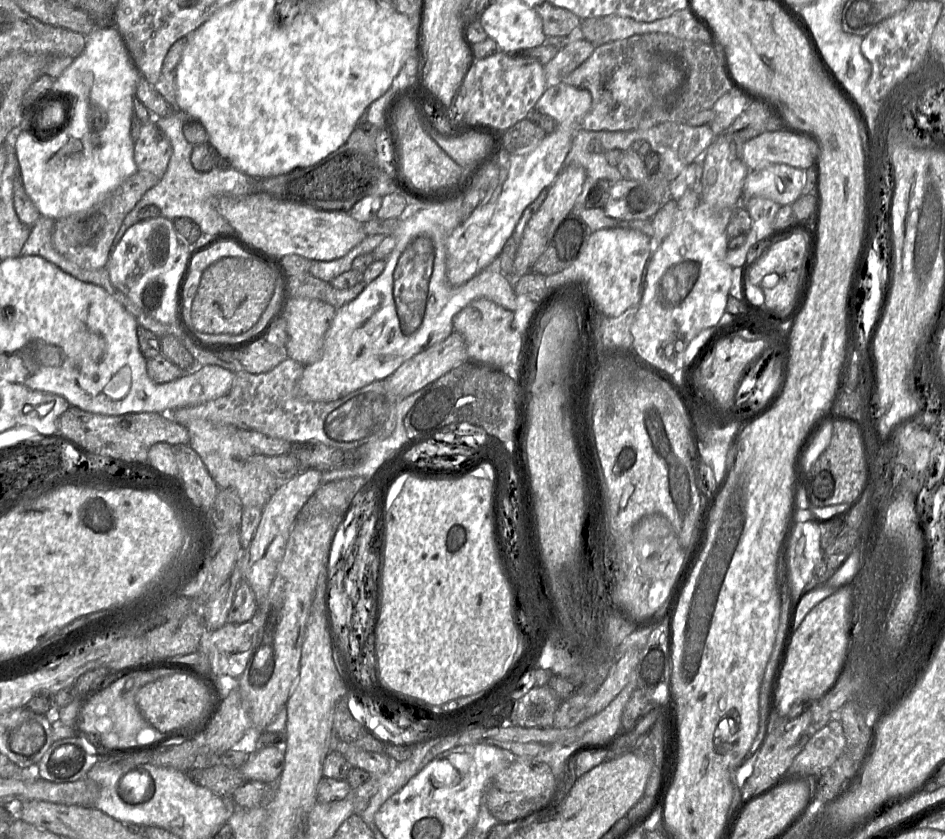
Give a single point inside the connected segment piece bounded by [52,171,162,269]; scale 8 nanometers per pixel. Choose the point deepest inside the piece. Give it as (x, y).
(87, 237)

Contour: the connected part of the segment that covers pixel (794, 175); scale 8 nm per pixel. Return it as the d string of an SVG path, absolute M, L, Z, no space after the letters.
M771 164L748 172L743 195L760 196L780 205L792 205L802 195L805 181L806 170L786 164Z

